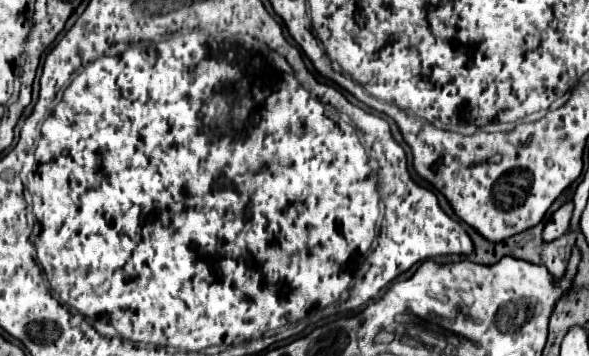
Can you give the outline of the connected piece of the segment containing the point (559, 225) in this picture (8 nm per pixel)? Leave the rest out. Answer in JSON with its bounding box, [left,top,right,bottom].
[542,202,572,242]

